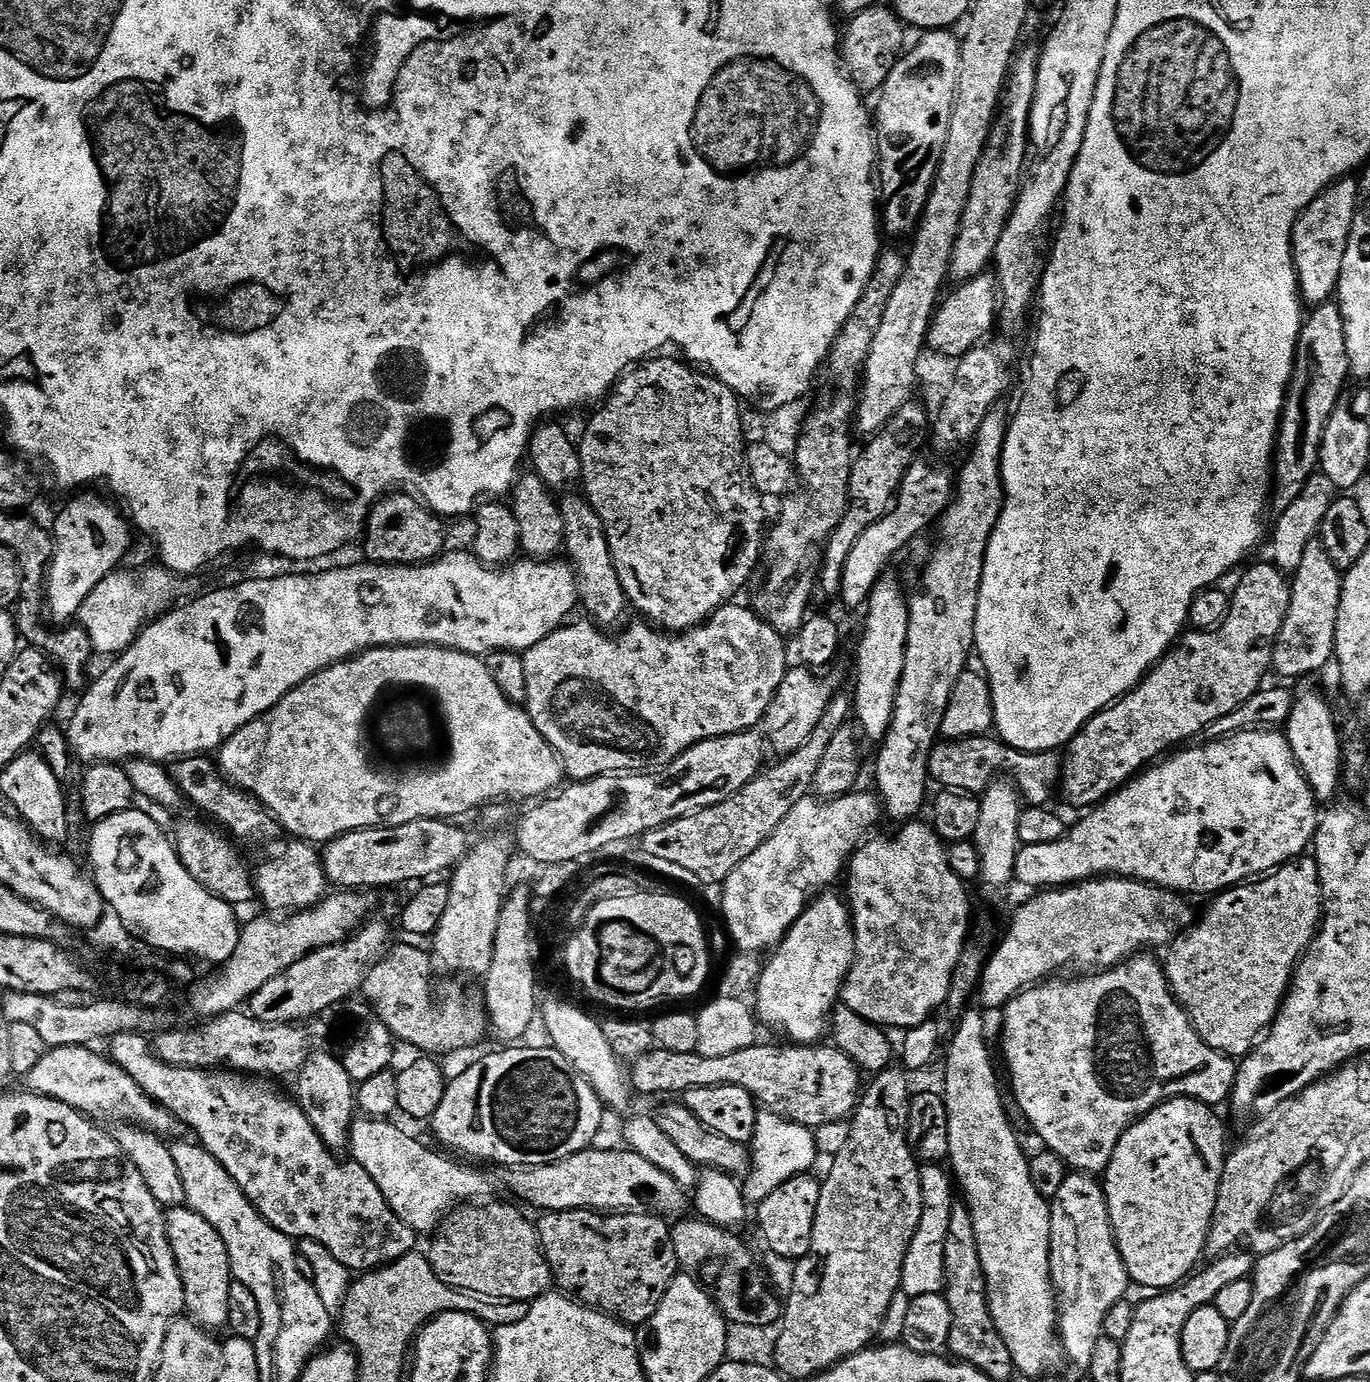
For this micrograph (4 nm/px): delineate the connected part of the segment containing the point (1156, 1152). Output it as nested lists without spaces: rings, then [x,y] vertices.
[[[1179,1096],[1145,1112],[1120,1135],[1108,1169],[1102,1173],[1102,1187],[1108,1200],[1116,1249],[1120,1251],[1128,1279],[1133,1285],[1152,1288],[1148,1290],[1175,1288],[1193,1275],[1194,1269],[1201,1263],[1200,1254],[1206,1250],[1214,1202],[1218,1198],[1226,1159],[1224,1124],[1216,1117],[1216,1112],[1217,1109],[1211,1104]]]

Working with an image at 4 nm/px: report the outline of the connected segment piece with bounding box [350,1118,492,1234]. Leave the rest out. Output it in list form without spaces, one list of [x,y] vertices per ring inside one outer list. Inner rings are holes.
[[[357,1118],[352,1122],[352,1134],[350,1137],[350,1156],[355,1163],[362,1166],[362,1170],[366,1170],[366,1174],[370,1174],[370,1178],[374,1178],[374,1182],[378,1186],[378,1190],[382,1190],[382,1198],[386,1198],[386,1202],[390,1206],[390,1210],[394,1210],[394,1214],[398,1214],[398,1218],[402,1218],[402,1222],[406,1222],[406,1226],[410,1226],[417,1234],[424,1234],[424,1232],[429,1232],[429,1234],[435,1233],[439,1229],[445,1215],[452,1211],[453,1208],[463,1205],[465,1202],[476,1202],[481,1198],[488,1198],[492,1192],[492,1184],[483,1176],[480,1172],[475,1172],[472,1168],[463,1168],[460,1164],[455,1164],[451,1160],[453,1157],[439,1156],[436,1152],[431,1152],[426,1145],[420,1140],[415,1140],[408,1132],[403,1132],[398,1125],[392,1124],[391,1119],[386,1120],[374,1120],[371,1118]]]

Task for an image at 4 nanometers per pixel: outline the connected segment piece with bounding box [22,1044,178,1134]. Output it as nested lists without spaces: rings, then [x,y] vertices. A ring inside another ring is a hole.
[[[83,1044],[49,1048],[38,1066],[34,1066],[30,1074],[23,1076],[23,1087],[39,1096],[54,1098],[77,1112],[83,1112],[89,1118],[116,1114],[122,1122],[131,1122],[157,1134],[165,1134],[172,1127],[177,1127],[176,1117],[163,1104],[143,1092],[138,1082],[134,1082],[134,1078],[126,1074],[126,1070],[119,1068],[107,1055],[99,1056],[92,1051],[96,1050]]]

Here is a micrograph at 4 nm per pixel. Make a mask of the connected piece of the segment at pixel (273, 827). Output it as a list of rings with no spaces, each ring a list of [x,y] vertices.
[[[211,755],[186,756],[183,760],[175,761],[171,765],[170,775],[190,804],[192,802],[194,807],[201,808],[205,812],[203,813],[205,817],[213,816],[208,818],[215,821],[221,829],[231,833],[233,837],[238,836],[254,848],[268,848],[276,843],[279,845],[285,839],[285,830],[274,819],[270,809],[254,794],[244,792],[224,779],[217,761]]]

